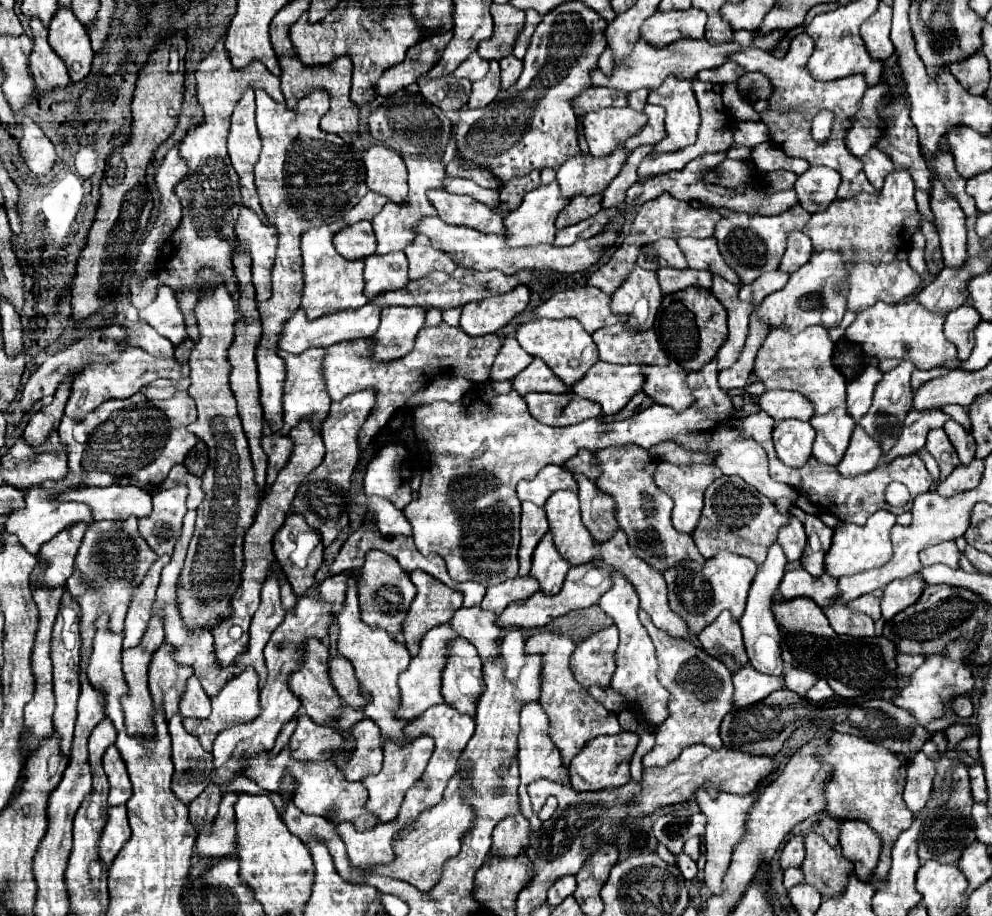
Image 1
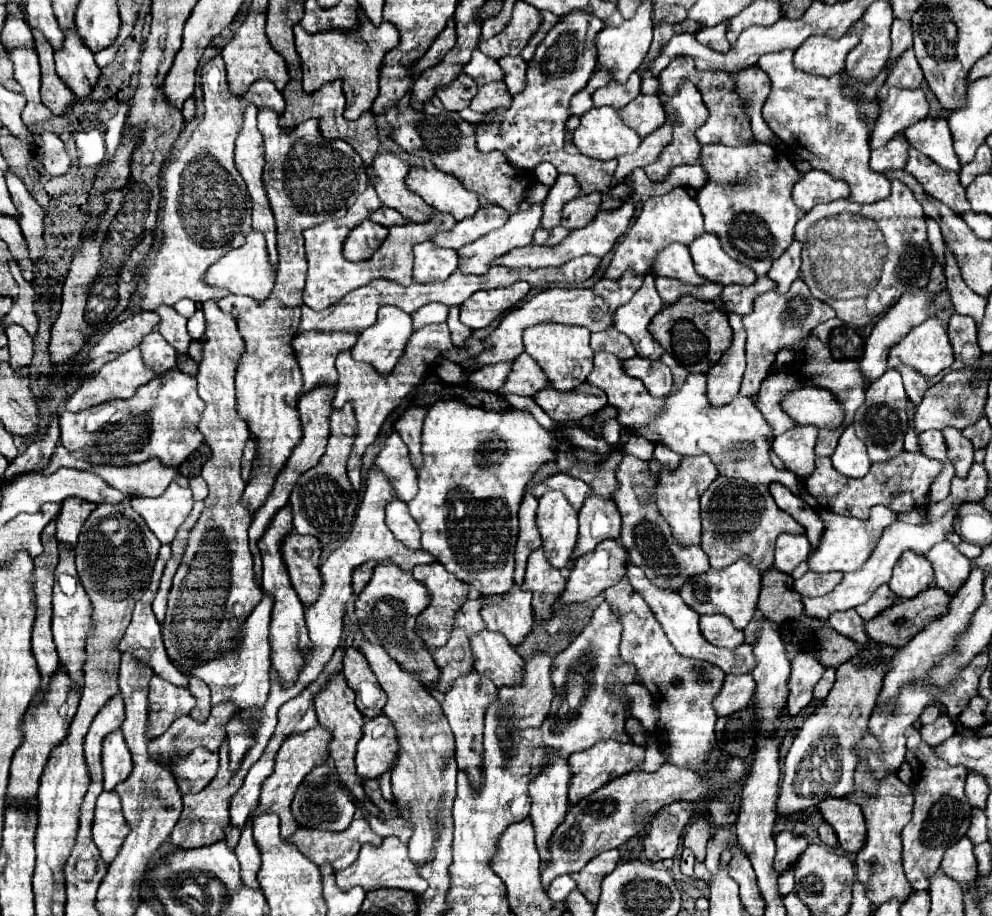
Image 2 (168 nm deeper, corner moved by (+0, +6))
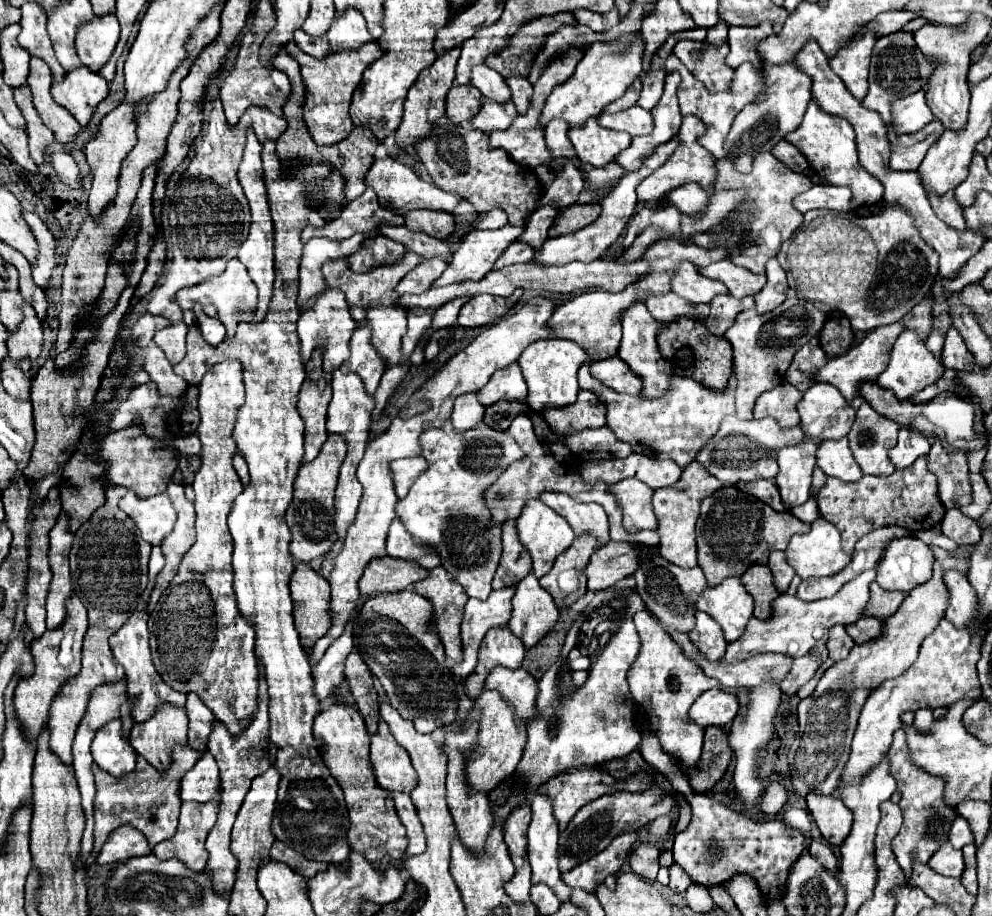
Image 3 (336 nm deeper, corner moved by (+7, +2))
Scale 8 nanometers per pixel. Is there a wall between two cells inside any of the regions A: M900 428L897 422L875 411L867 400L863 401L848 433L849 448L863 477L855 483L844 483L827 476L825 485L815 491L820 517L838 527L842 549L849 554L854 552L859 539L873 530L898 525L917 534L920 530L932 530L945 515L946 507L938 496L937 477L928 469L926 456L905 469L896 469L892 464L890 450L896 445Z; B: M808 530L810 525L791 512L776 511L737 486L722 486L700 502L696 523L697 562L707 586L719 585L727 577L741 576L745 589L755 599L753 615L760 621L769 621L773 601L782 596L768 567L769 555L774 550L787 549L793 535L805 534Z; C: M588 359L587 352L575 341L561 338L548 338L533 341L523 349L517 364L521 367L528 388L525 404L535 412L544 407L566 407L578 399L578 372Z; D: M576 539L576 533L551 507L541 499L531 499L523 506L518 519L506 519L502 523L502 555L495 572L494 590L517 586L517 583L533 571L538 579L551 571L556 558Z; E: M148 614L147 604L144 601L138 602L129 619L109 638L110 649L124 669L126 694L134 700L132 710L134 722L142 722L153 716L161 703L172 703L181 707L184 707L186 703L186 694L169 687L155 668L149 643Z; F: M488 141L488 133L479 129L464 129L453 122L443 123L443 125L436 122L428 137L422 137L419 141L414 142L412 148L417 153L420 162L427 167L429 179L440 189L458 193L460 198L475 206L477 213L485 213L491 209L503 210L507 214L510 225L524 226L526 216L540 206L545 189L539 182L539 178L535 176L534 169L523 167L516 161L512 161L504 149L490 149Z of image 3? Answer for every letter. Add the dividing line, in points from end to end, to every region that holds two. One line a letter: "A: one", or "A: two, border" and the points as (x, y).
A: two, border (896, 469), (886, 475), (863, 474)
B: two, border (767, 565), (752, 564), (742, 576)
C: one
D: two, border (516, 520), (518, 539), (530, 554), (532, 570)
E: one
F: one

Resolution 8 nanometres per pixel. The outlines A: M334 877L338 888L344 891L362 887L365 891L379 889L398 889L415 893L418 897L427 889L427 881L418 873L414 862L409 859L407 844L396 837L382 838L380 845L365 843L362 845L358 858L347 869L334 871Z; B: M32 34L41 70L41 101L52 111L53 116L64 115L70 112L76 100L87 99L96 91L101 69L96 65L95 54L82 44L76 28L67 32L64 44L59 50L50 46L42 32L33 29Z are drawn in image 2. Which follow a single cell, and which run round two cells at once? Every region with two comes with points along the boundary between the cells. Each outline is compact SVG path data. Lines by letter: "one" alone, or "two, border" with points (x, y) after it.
A: one
B: two, border (55, 50), (53, 53), (55, 73), (77, 99)

